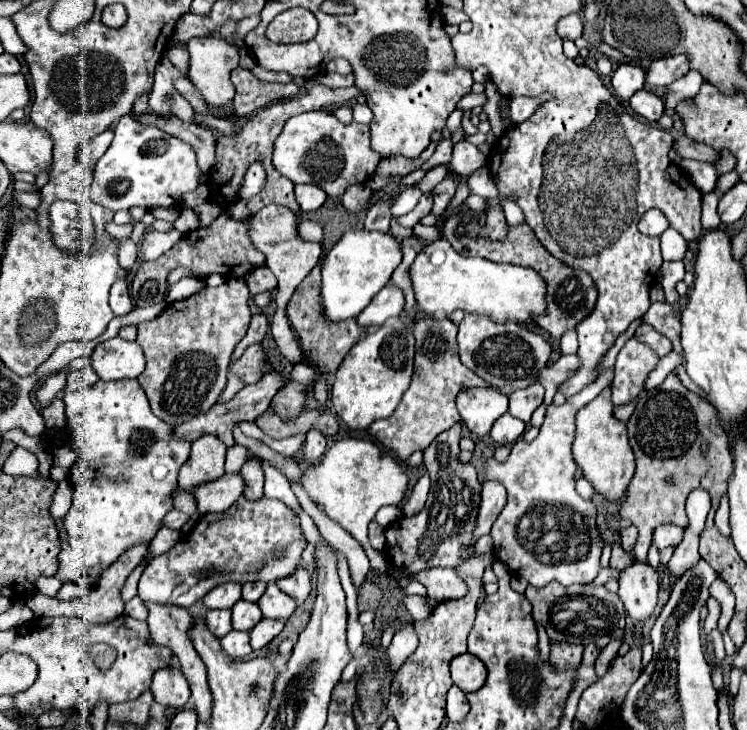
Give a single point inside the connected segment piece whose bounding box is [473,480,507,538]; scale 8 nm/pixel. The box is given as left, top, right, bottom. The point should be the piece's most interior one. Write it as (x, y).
(493, 496)

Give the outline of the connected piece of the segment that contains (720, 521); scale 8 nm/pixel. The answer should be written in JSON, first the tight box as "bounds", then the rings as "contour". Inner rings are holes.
{"bounds":[714,495,731,536],"contour":[[[725,495],[720,500],[720,505],[715,513],[714,518],[715,525],[724,536],[730,536],[731,533],[729,525],[729,515],[729,498],[727,497],[727,495]]]}

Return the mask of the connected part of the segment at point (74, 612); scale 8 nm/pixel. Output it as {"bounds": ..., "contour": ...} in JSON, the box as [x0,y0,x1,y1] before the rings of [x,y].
{"bounds":[65,544,149,624],"contour":[[[133,544],[133,548],[125,550],[109,568],[105,568],[105,572],[101,572],[101,580],[99,580],[97,588],[91,590],[89,596],[71,600],[69,606],[65,606],[65,608],[71,608],[71,616],[81,618],[83,622],[97,622],[97,624],[105,624],[105,622],[115,620],[117,616],[121,616],[121,614],[123,614],[121,588],[123,588],[127,576],[129,576],[129,574],[139,566],[139,562],[147,556],[147,552],[149,552],[149,544]]]}

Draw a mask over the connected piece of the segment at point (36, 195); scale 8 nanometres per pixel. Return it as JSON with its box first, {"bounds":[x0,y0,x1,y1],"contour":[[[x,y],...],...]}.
{"bounds":[13,191,41,209],"contour":[[[13,191],[13,198],[18,204],[30,209],[36,209],[41,203],[40,192]]]}

